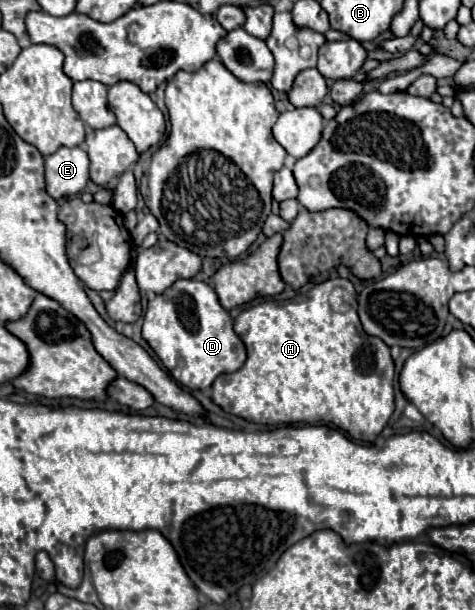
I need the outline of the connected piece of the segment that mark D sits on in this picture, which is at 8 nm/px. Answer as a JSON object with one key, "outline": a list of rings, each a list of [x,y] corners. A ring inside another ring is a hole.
{"outline":[[[177,279],[167,291],[149,301],[141,335],[173,379],[189,389],[203,391],[221,373],[233,373],[245,363],[245,345],[233,331],[233,319],[205,281]],[[177,359],[185,361],[183,369],[177,367]]]}

